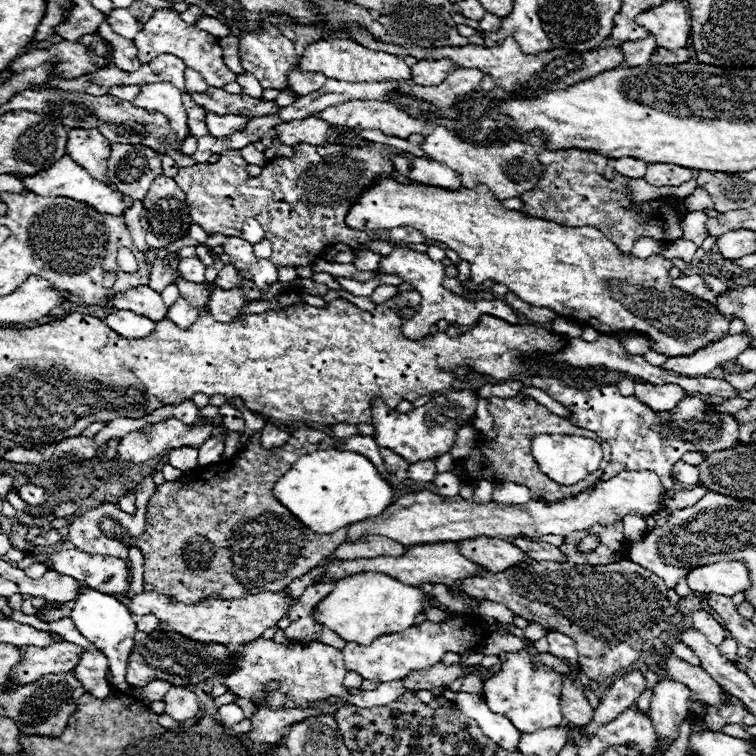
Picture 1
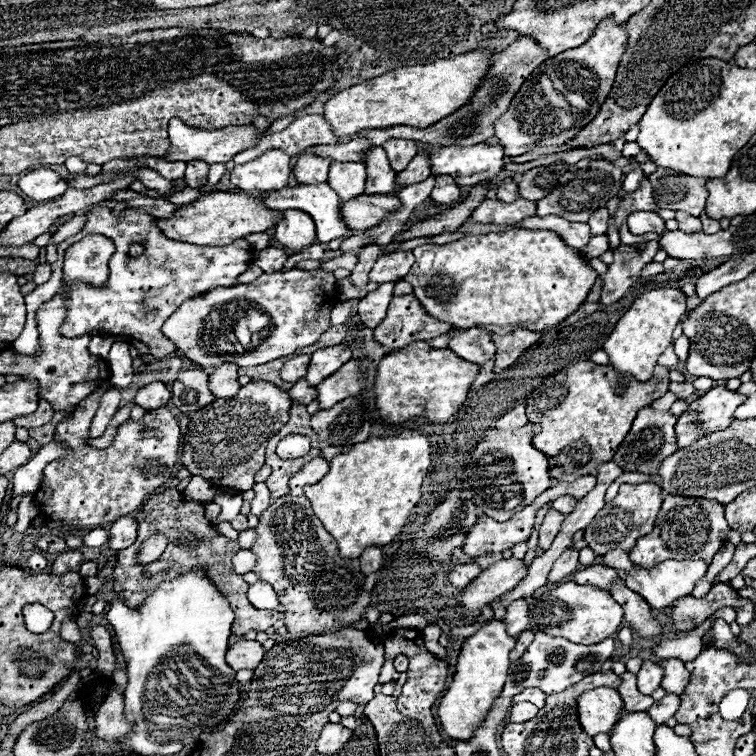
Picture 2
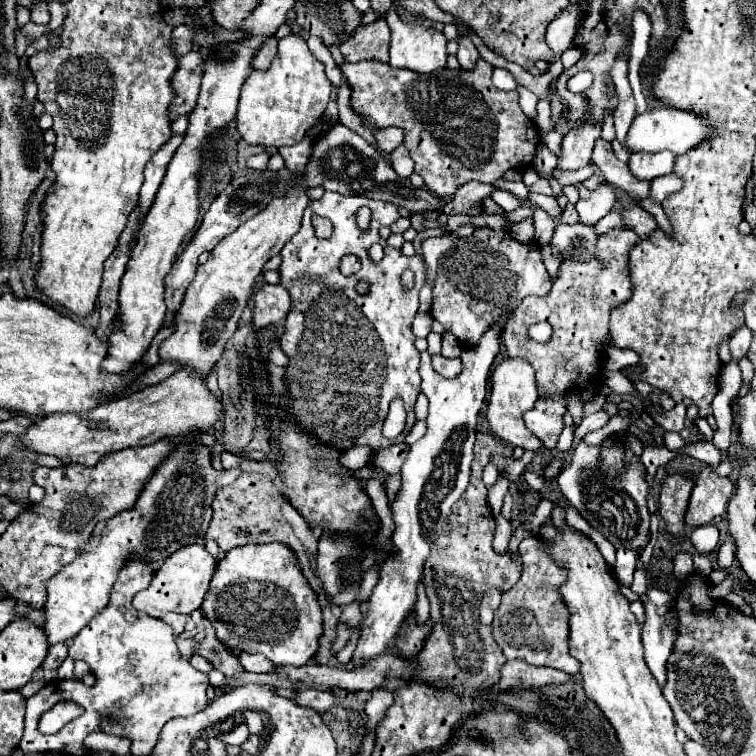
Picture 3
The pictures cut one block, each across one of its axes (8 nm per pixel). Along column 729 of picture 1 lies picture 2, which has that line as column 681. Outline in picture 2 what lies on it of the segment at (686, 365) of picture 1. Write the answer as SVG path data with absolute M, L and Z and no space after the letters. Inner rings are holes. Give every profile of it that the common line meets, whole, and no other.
M686 336L674 340L674 352L676 352L676 356L678 356L682 362L686 362L686 358L688 358L688 350L690 350L690 340L688 340Z

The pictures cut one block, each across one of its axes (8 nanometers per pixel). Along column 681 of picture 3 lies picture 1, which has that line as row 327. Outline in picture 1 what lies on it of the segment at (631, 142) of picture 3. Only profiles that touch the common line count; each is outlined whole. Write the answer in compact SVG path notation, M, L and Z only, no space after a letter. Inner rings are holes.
M122 310L122 312L116 312L116 314L110 314L106 318L106 324L118 332L120 336L124 338L144 338L148 336L150 332L154 332L154 322L136 314L136 312L130 312L130 310Z

